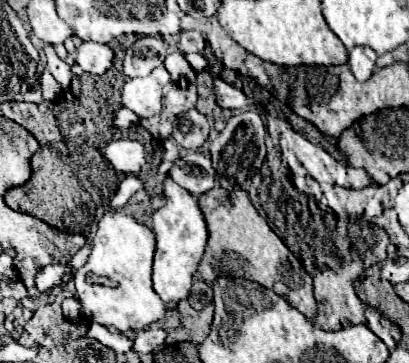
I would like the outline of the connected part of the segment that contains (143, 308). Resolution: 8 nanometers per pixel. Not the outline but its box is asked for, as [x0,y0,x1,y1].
[74,211,166,333]

